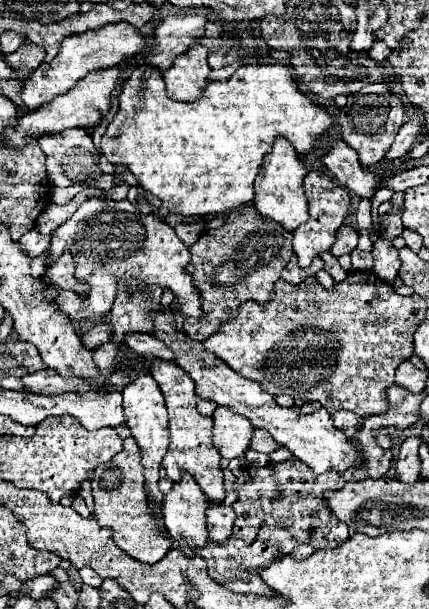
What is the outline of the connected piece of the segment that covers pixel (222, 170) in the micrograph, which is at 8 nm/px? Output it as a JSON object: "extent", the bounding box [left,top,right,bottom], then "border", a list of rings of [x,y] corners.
{"extent":[101,64,333,216],"border":[[[139,64],[125,82],[119,96],[119,110],[101,138],[101,154],[111,164],[125,164],[143,190],[157,196],[171,214],[207,216],[227,214],[253,200],[253,180],[265,152],[277,136],[285,136],[299,156],[319,146],[317,138],[333,124],[325,108],[311,102],[299,92],[295,78],[283,64],[247,64],[241,66],[227,82],[211,82],[205,96],[197,102],[175,102],[167,96],[159,70]]]}

